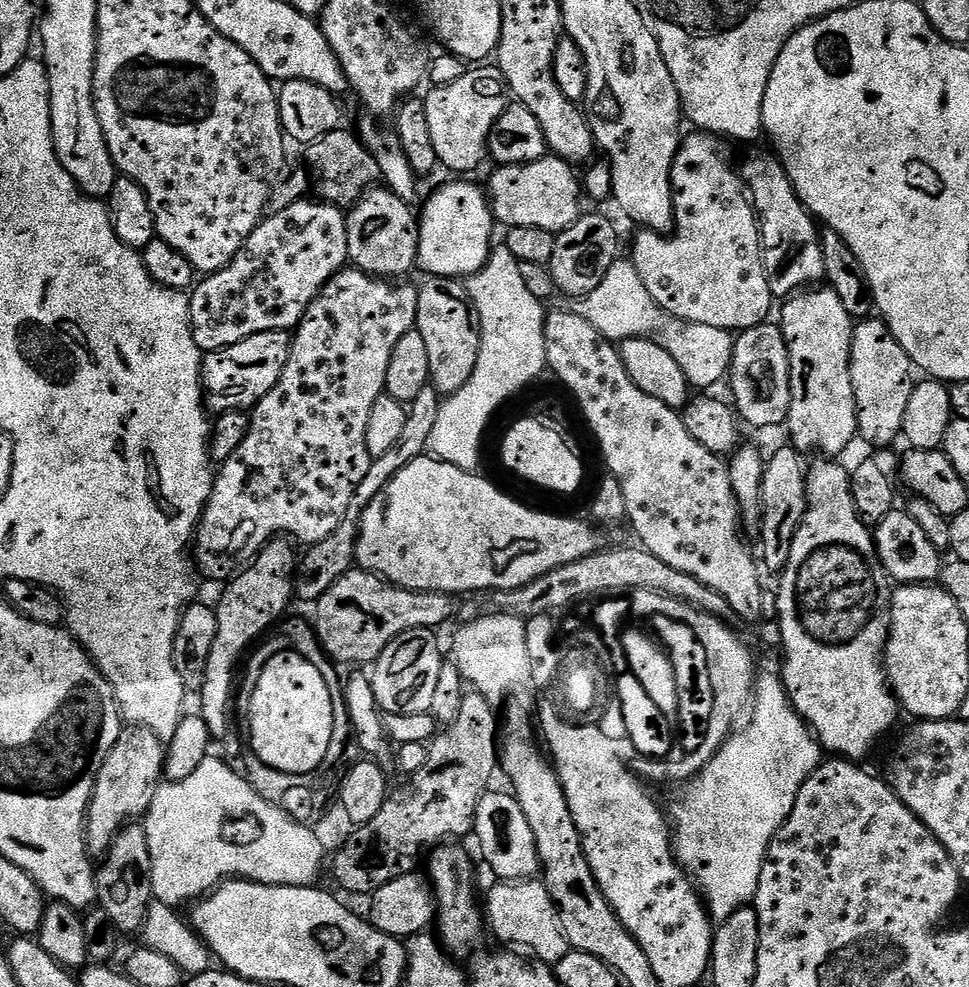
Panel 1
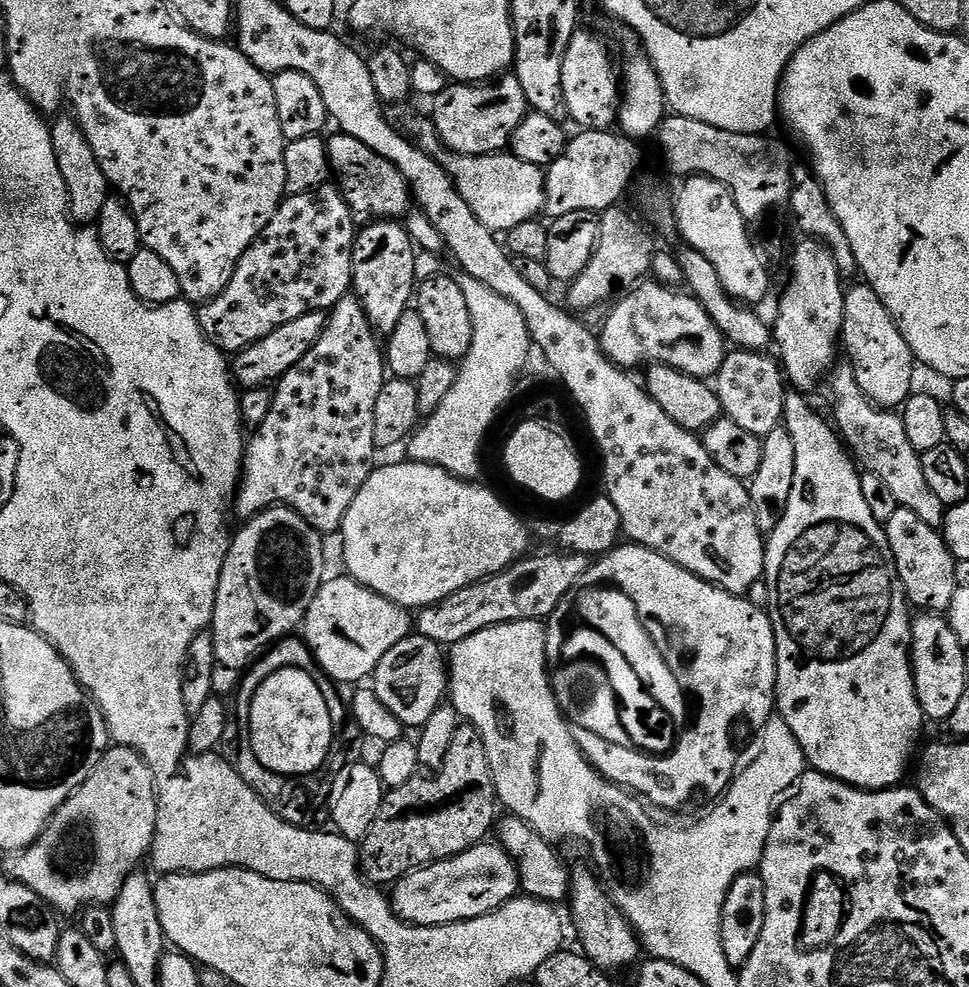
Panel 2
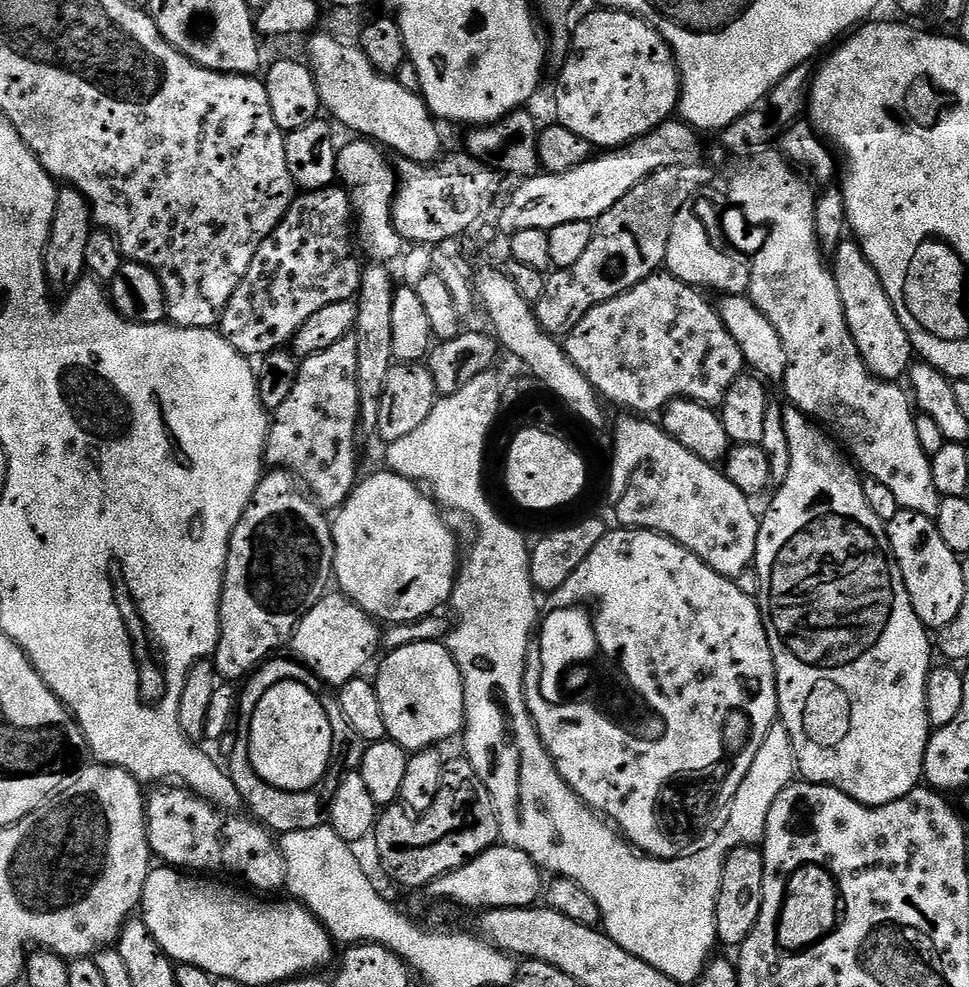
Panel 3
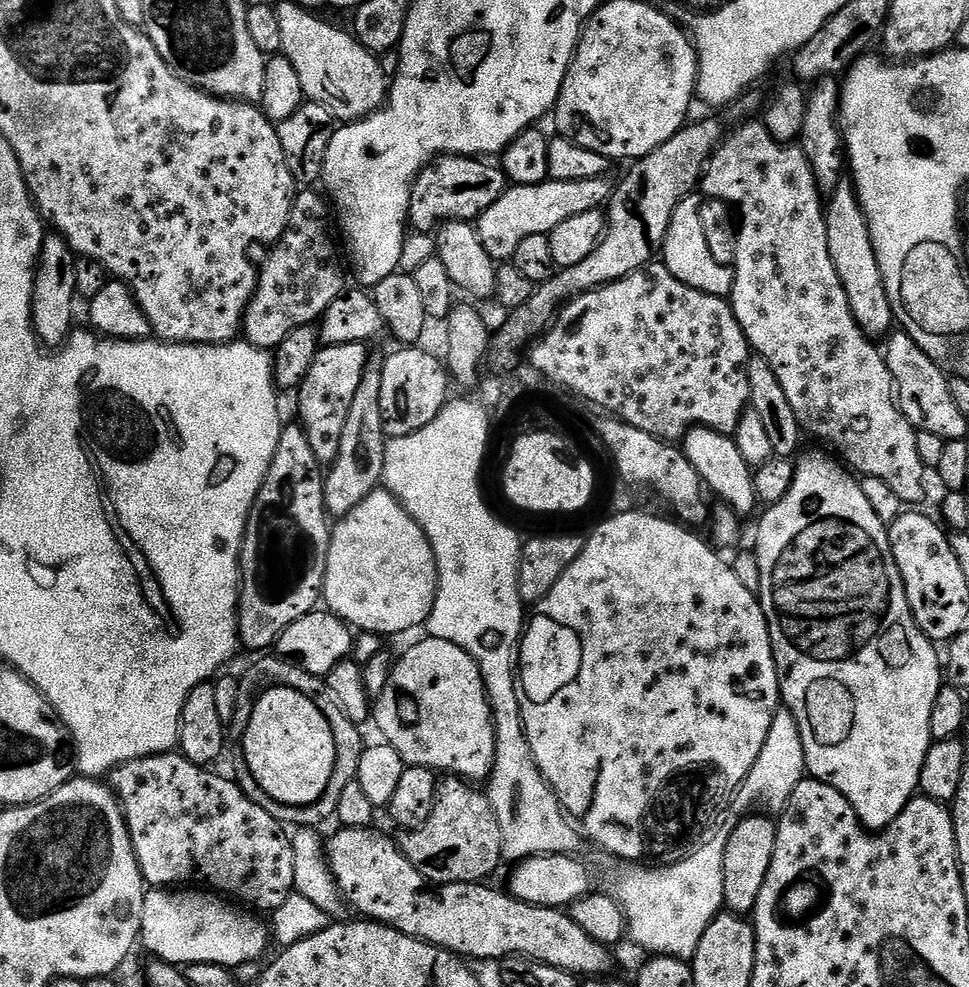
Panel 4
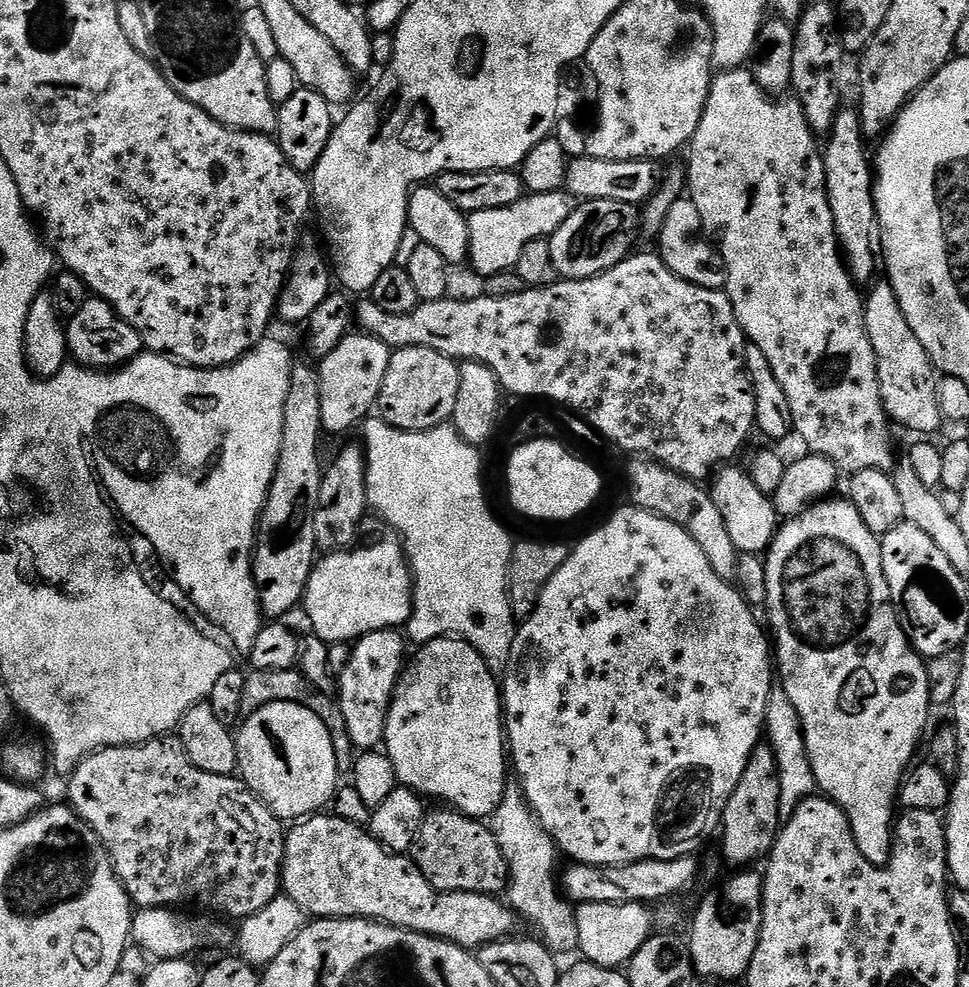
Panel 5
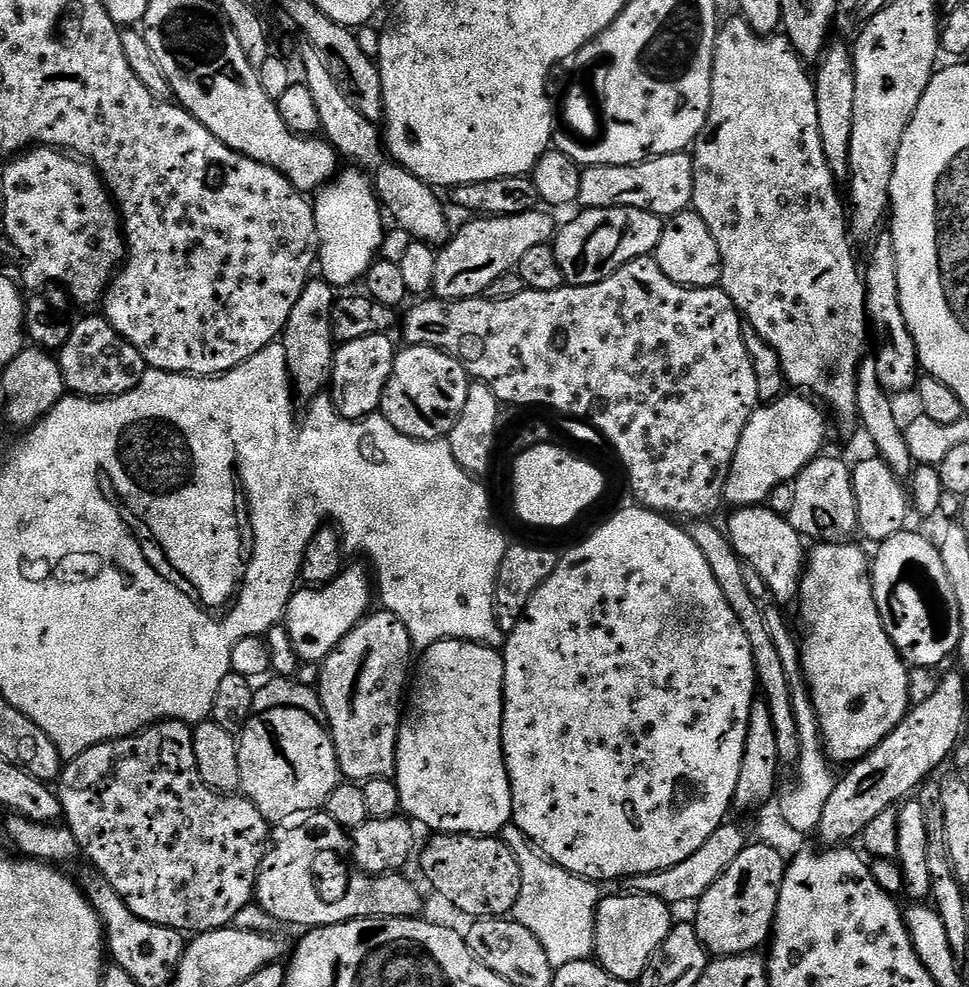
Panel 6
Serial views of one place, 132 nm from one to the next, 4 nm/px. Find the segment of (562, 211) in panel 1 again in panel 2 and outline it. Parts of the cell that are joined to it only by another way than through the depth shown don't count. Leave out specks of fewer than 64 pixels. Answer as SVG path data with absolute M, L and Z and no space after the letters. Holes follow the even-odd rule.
M431 119L416 120L412 124L410 136L418 142L418 147L430 154L444 167L446 174L454 182L458 194L462 194L462 202L474 210L474 218L482 222L492 232L507 234L518 226L518 222L537 219L544 212L546 202L545 169L534 166L530 162L522 162L522 158L511 154L493 154L491 156L467 156L458 154L440 141Z

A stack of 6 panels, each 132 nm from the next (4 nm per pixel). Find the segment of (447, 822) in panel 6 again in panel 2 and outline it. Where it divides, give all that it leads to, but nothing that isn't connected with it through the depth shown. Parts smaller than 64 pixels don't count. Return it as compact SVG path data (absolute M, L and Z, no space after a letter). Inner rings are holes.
M417 634L398 642L398 646L394 646L394 650L390 650L386 654L386 658L382 658L382 662L378 662L374 673L375 680L376 697L384 703L386 710L390 710L390 714L394 714L394 718L398 718L413 730L423 728L426 718L430 718L430 714L434 714L434 710L438 710L438 706L445 703L446 693L450 688L450 672L446 667L446 656L441 646L431 641L430 638Z

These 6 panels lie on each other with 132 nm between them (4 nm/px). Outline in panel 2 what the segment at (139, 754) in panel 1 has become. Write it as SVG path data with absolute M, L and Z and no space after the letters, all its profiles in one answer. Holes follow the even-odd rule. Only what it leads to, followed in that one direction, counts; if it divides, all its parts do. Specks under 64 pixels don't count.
M112 746L104 753L104 756L98 762L98 766L94 766L90 778L86 778L86 782L82 786L78 786L74 790L74 794L70 794L70 798L66 798L66 802L62 802L62 806L58 806L56 813L48 820L48 825L40 831L40 837L38 837L29 848L25 848L11 857L12 865L6 869L6 872L11 879L17 880L20 884L25 884L30 890L34 890L34 894L41 896L50 907L56 909L57 913L65 914L64 912L73 912L73 914L79 914L83 912L85 908L111 905L112 901L118 898L118 894L122 890L126 878L131 872L137 871L137 869L141 867L140 859L142 859L143 856L145 859L145 857L149 855L155 833L156 780L152 776L150 766L146 766L146 762L133 748Z

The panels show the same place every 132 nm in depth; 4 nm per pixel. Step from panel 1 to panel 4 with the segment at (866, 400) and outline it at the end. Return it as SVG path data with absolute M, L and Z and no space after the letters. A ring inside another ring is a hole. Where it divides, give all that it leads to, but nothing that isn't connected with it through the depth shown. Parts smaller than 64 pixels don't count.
M841 182L834 190L834 194L827 197L824 221L830 262L834 262L834 270L842 282L842 290L846 290L850 310L858 326L869 338L887 337L894 328L890 298L886 294L882 270L878 266L878 258L870 238L868 219L856 196L856 189L851 183Z

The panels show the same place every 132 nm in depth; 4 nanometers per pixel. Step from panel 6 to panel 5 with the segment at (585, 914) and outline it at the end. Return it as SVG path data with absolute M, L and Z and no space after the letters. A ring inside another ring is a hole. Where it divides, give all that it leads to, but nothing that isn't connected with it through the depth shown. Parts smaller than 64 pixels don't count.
M505 791L498 810L490 817L490 827L508 863L507 891L512 892L511 907L541 932L539 935L542 937L542 943L553 954L573 951L578 942L576 913L573 905L565 899L558 887L556 843L548 831L538 823L536 815L528 806L528 801L519 791Z

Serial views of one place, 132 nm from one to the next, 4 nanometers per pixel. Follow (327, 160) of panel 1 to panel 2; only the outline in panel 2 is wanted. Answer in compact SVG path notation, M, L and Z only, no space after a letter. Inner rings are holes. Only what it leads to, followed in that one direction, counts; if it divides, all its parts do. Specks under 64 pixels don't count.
M337 131L335 135L329 135L326 140L328 167L357 225L371 224L374 220L400 220L407 217L413 211L414 201L412 188L406 182L402 170L398 170L394 162L382 158L382 154L374 154L366 142L358 142L358 138L350 138L342 131Z

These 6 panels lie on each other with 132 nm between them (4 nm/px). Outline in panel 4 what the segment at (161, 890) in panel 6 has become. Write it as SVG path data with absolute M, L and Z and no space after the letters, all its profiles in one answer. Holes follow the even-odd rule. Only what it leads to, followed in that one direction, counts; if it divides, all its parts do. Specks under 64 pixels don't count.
M175 751L165 752L162 756L138 758L112 769L110 787L120 801L144 883L156 890L195 886L200 890L223 894L233 901L241 900L236 902L249 904L244 905L249 909L257 908L252 909L257 913L272 914L282 907L296 887L296 855L289 833L284 833L287 832L285 825L275 821L266 810L246 798L234 779L212 771L216 770L190 762Z

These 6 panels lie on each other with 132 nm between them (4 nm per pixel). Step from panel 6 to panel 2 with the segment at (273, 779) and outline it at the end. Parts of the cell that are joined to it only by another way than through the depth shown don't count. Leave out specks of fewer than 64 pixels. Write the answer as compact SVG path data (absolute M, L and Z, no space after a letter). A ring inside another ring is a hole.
M287 666L270 673L254 694L249 718L250 744L258 761L262 766L266 766L266 770L274 770L283 776L309 776L325 767L334 739L332 724L334 717L330 710L326 710L326 699L322 698L322 692L318 690L318 682L315 681L313 673L307 672L304 668Z

